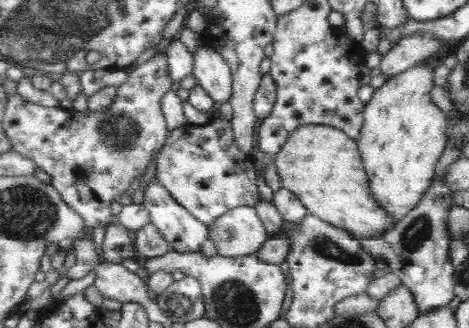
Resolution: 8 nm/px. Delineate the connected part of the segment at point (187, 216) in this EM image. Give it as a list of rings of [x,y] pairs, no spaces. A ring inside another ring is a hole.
[[[154,177],[145,191],[145,205],[150,210],[152,223],[156,224],[164,237],[170,241],[172,250],[184,253],[200,253],[204,242],[211,238],[211,226],[196,218],[192,211],[189,211],[180,202],[176,201],[172,191],[164,186],[164,183]]]

